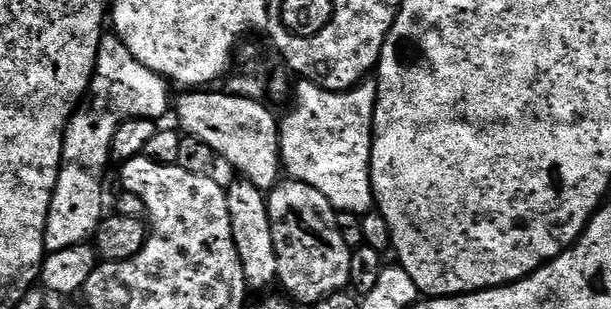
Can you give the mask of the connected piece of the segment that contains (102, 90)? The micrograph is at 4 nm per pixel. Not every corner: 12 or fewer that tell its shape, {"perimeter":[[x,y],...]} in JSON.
{"perimeter":[[99,50],[63,138],[48,252],[103,222],[113,133],[172,110],[168,80]]}

